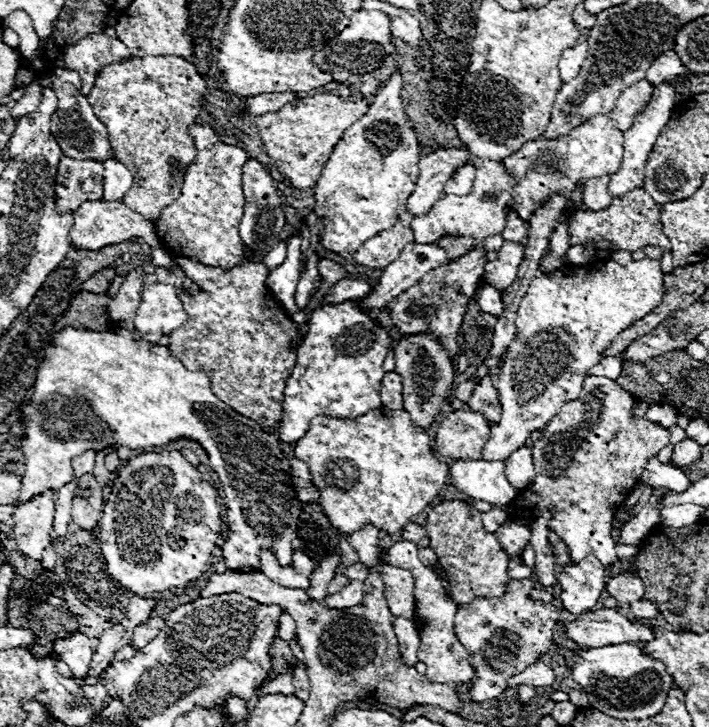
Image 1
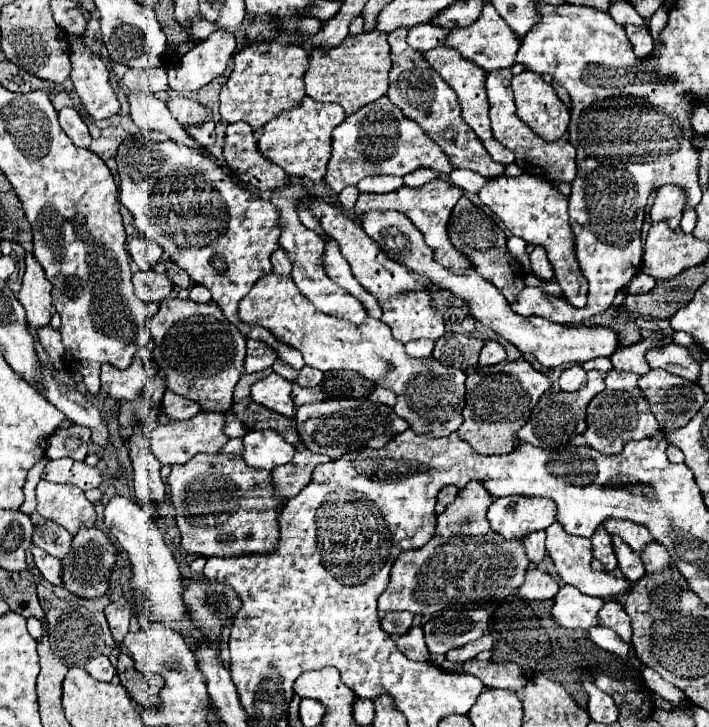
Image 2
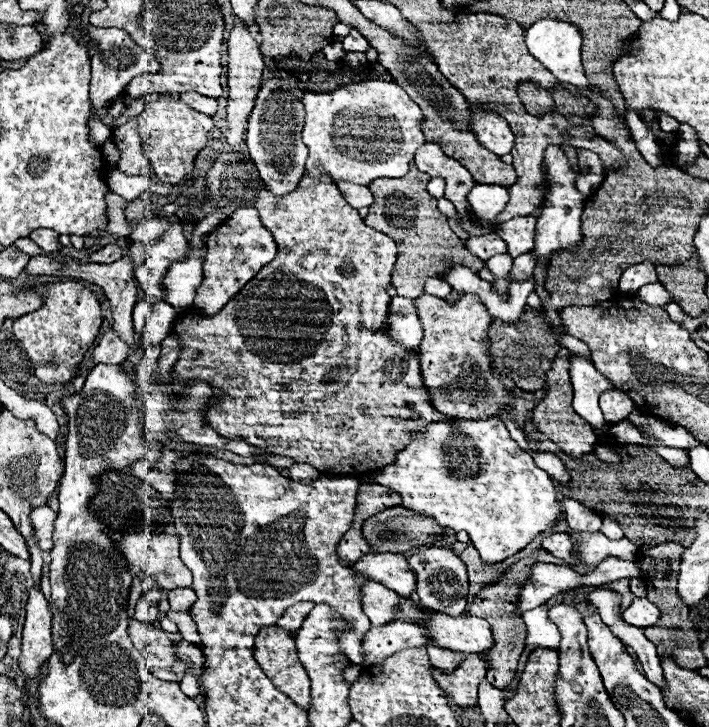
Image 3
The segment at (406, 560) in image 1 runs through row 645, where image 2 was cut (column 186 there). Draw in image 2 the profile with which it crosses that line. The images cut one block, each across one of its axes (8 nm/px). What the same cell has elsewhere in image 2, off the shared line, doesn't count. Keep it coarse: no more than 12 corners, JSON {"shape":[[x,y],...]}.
{"shape":[[200,412],[152,430],[162,464],[216,454],[228,444],[226,414]]}

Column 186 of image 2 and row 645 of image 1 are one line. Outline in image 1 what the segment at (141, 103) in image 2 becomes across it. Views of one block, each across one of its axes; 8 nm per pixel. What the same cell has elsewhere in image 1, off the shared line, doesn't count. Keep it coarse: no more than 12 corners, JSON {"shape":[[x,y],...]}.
{"shape":[[160,616],[138,626],[132,636],[134,648],[144,648],[166,626]]}

